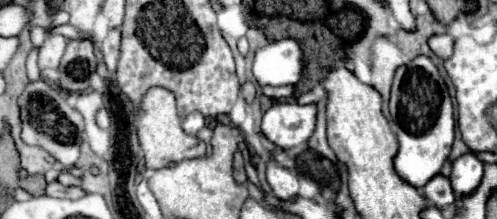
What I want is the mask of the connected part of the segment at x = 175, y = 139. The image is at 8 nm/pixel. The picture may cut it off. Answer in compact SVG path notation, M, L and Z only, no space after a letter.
M150 88L140 104L138 104L138 122L136 122L136 132L138 132L138 142L144 150L144 160L146 168L156 170L164 168L172 162L182 162L186 158L198 158L206 152L206 144L200 142L196 136L188 136L182 126L180 118L176 114L176 102L174 94L168 92L166 88Z

